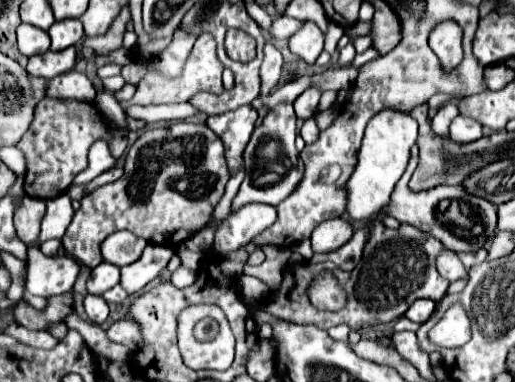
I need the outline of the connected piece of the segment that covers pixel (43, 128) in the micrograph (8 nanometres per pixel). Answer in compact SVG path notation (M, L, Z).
M48 97L36 105L34 121L26 135L20 139L18 147L26 153L26 179L24 191L30 197L54 199L62 195L74 181L74 177L88 165L88 149L96 139L106 139L110 143L113 157L120 158L127 148L128 132L120 129L110 131L108 123L102 119L94 105L80 101L50 101Z

